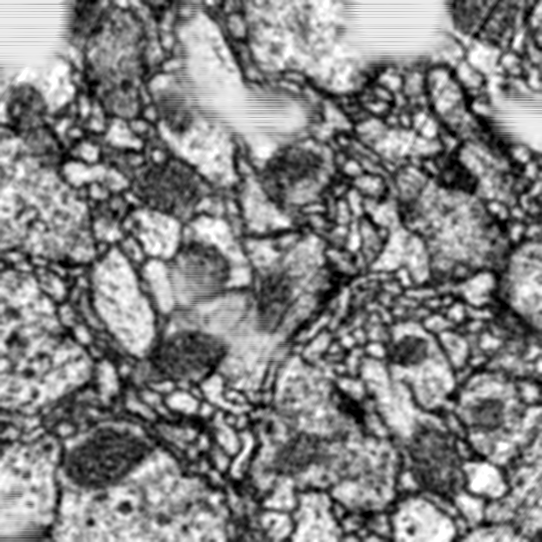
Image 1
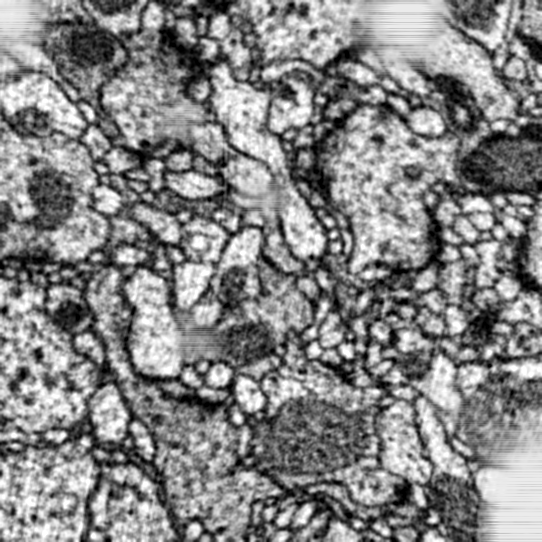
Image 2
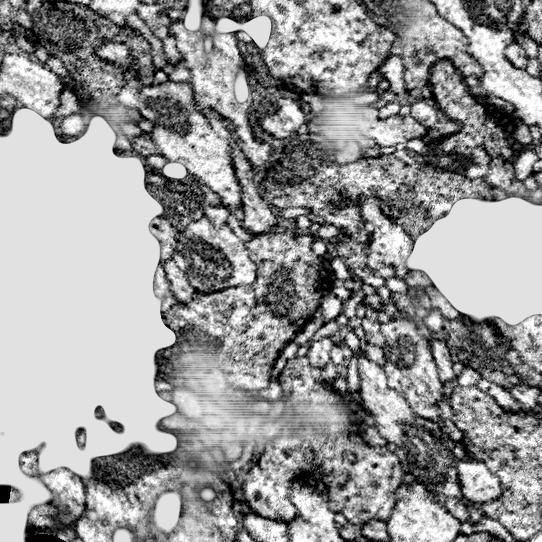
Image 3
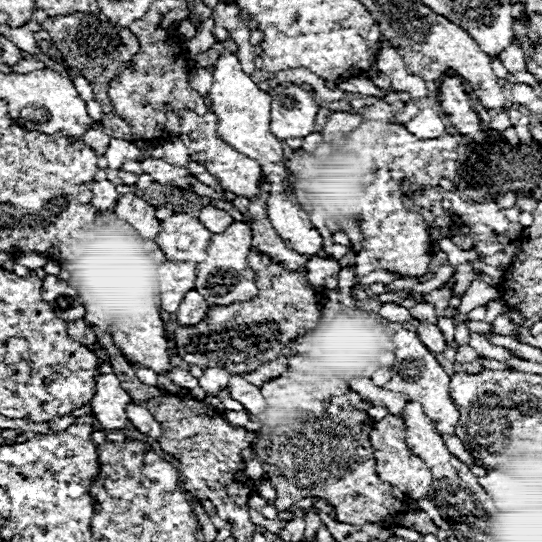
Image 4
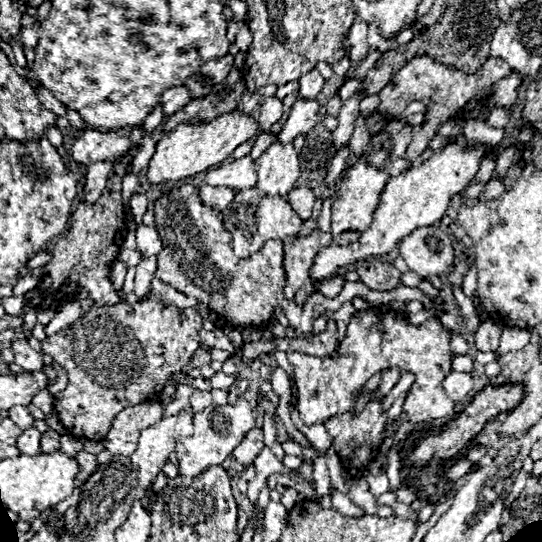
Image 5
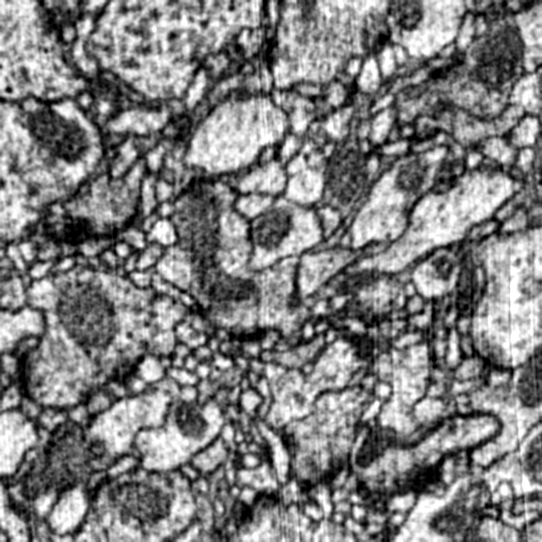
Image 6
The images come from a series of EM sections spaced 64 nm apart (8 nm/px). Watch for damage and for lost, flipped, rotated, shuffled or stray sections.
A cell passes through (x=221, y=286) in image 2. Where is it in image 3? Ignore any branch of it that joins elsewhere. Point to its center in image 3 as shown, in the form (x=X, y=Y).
(x=212, y=257)

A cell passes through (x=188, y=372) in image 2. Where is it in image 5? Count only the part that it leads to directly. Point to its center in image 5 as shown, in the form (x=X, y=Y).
(x=139, y=203)

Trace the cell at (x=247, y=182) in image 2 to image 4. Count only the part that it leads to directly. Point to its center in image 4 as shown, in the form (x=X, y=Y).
(x=238, y=173)

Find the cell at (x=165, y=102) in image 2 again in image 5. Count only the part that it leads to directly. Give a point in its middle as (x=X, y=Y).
(x=448, y=93)

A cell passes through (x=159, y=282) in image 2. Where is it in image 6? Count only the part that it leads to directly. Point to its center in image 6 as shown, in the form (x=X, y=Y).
(x=235, y=135)

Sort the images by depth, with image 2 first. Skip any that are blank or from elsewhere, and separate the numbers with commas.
2, 4, 5, 6, 1, 3

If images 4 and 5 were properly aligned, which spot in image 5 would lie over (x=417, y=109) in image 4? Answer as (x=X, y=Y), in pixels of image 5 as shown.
(x=471, y=375)

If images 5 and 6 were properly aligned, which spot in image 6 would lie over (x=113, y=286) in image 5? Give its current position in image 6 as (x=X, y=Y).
(x=115, y=257)

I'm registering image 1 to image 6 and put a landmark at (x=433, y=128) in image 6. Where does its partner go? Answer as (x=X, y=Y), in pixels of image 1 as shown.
(x=142, y=91)

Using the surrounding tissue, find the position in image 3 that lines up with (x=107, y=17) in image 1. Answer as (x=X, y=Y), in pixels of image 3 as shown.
(x=101, y=36)

